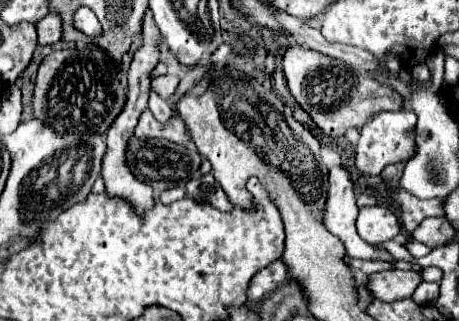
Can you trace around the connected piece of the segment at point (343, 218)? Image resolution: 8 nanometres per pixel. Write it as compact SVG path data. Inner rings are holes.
M331 168L325 214L323 214L325 228L343 242L345 252L353 258L393 260L385 250L373 248L371 244L359 238L355 230L355 218L357 218L357 204L355 204L353 182L345 168Z

